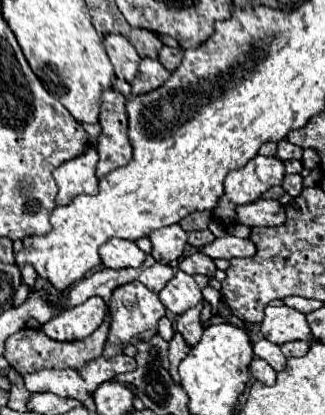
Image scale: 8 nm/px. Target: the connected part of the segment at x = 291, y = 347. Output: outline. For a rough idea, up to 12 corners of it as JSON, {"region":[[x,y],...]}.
{"region":[[303,340],[285,342],[279,346],[289,356],[303,356],[309,342]]}

